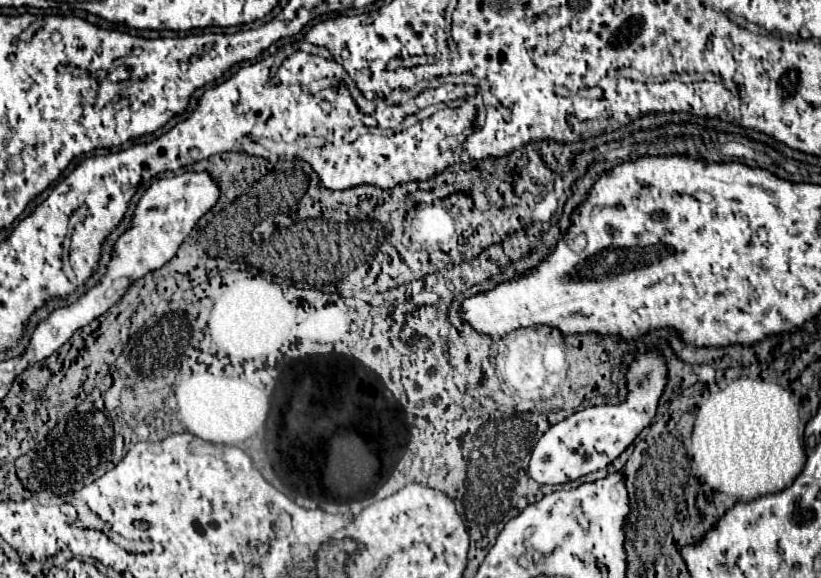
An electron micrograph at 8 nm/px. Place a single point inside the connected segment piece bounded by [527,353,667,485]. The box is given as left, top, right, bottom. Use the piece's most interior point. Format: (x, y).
(589, 440)

